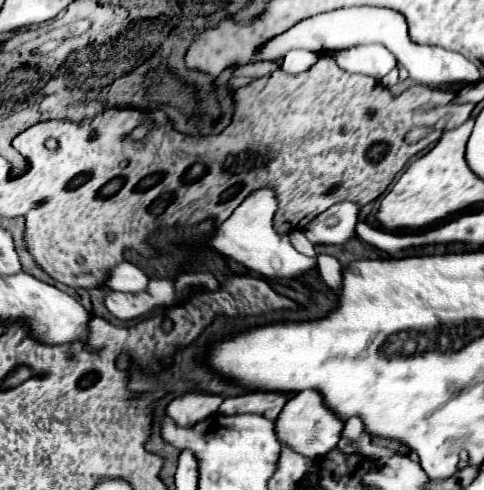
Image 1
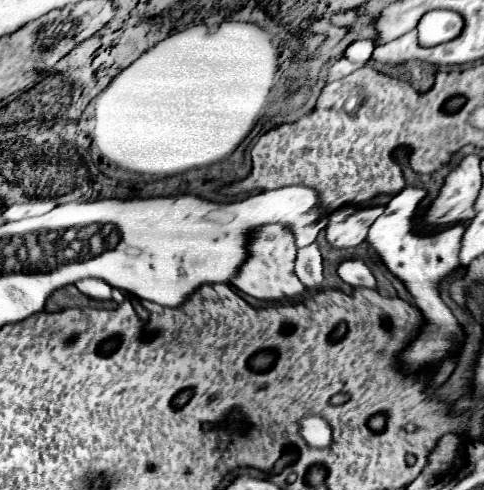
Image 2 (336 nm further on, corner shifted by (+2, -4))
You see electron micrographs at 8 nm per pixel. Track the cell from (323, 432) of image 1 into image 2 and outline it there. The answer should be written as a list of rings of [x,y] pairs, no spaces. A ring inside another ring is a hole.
[[[317,243],[307,245],[297,251],[295,273],[307,289],[319,287],[319,283],[323,281],[323,259],[321,259]]]

